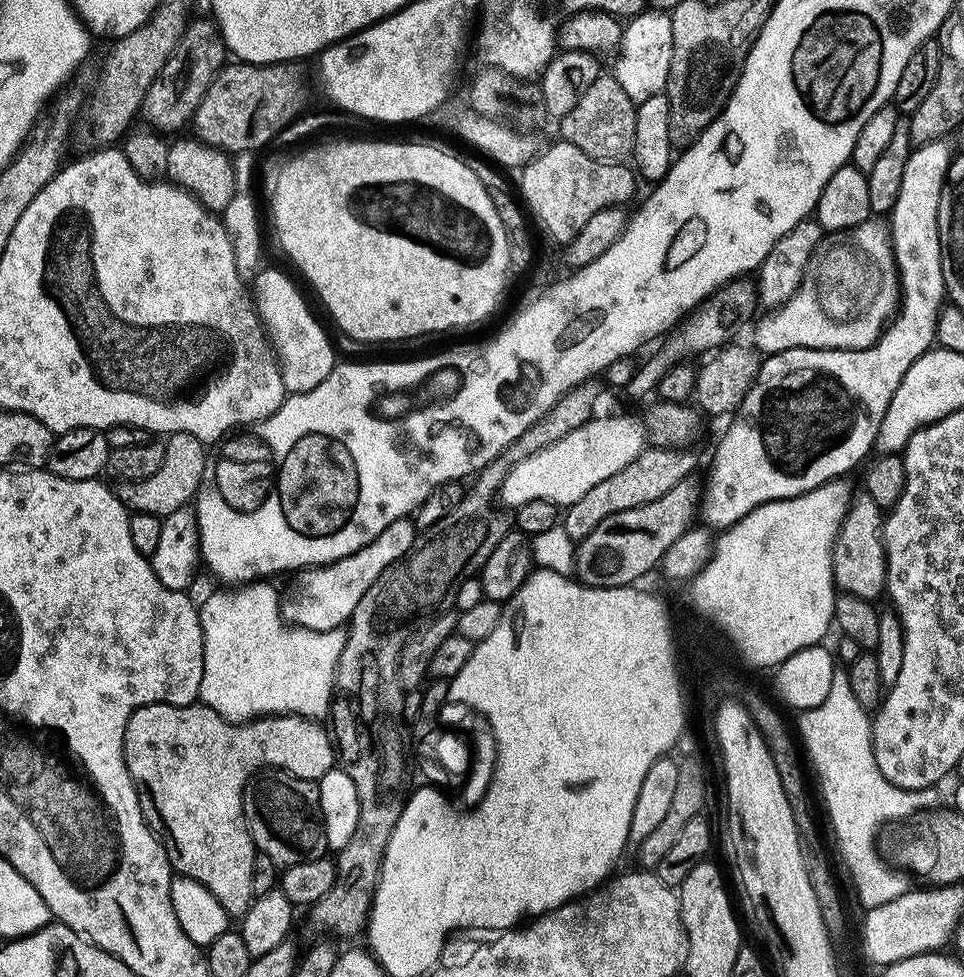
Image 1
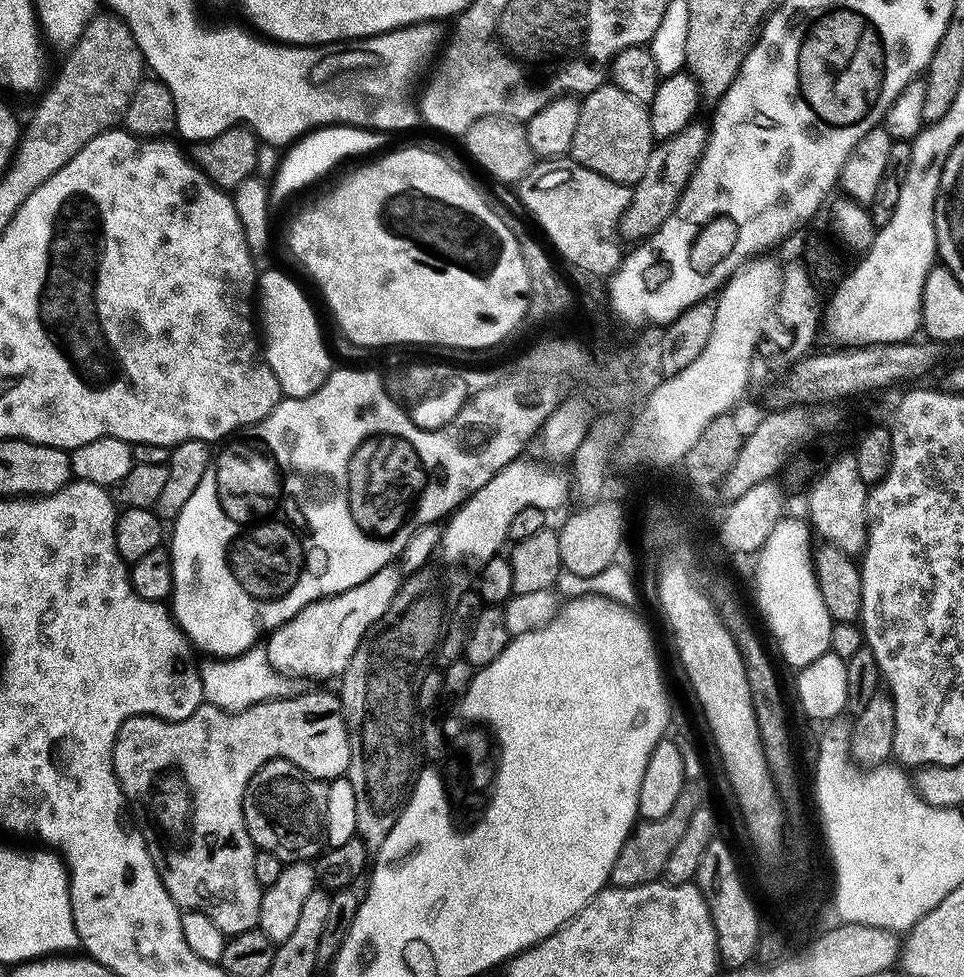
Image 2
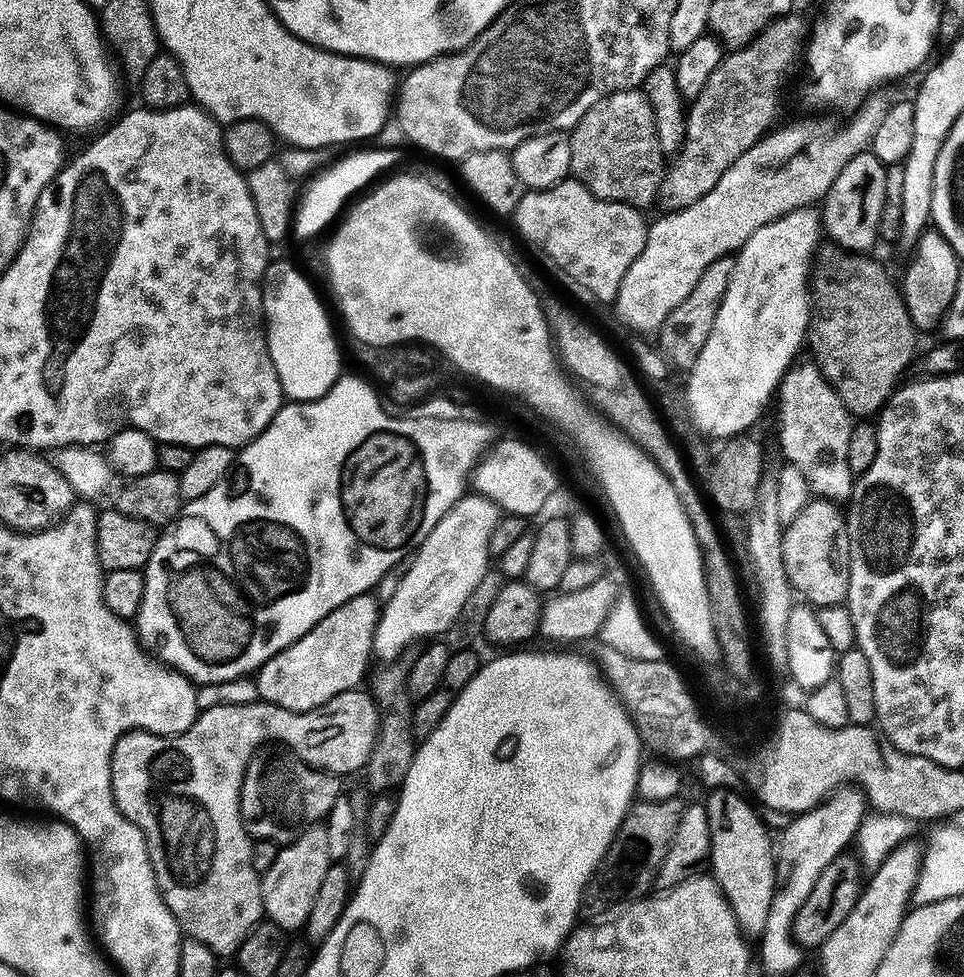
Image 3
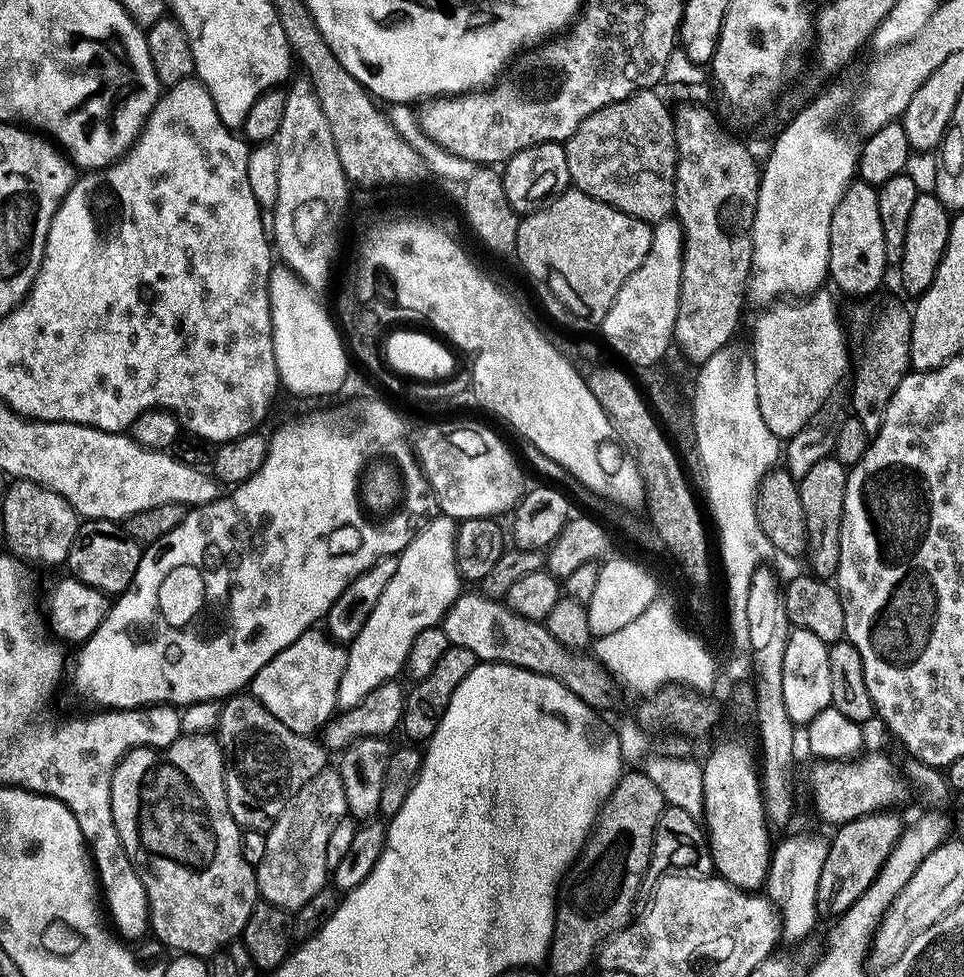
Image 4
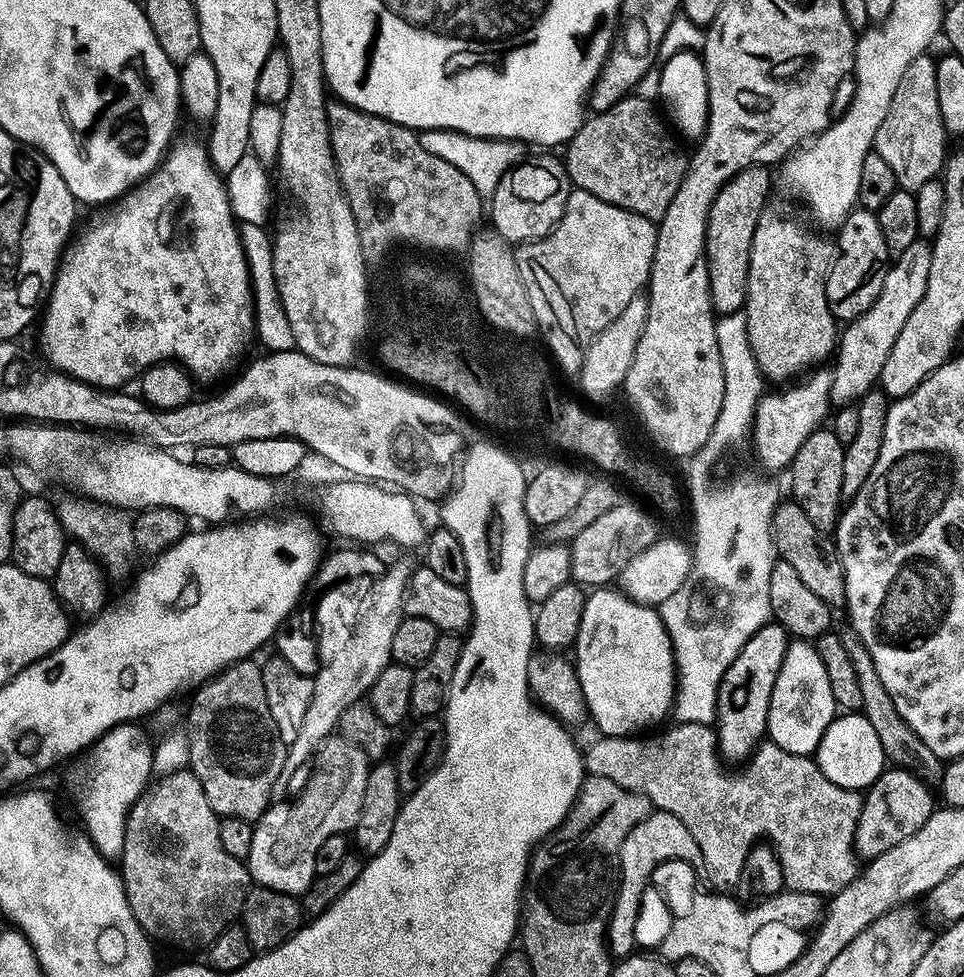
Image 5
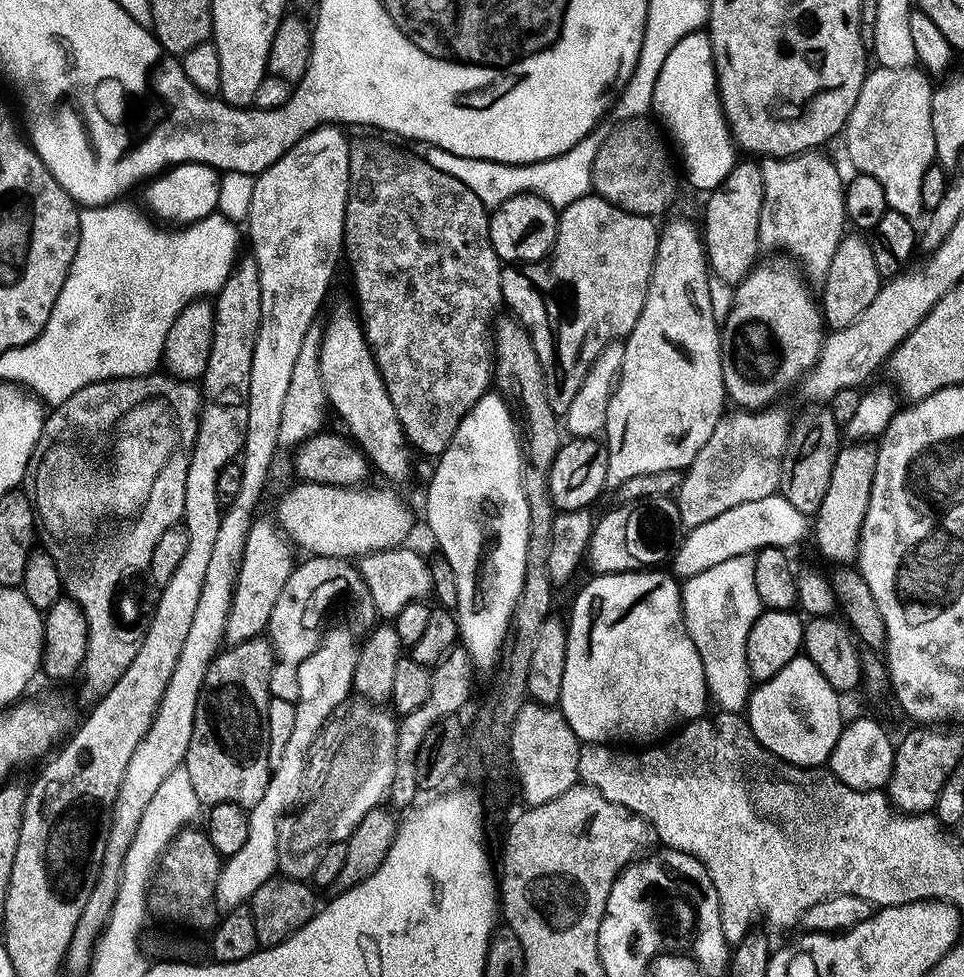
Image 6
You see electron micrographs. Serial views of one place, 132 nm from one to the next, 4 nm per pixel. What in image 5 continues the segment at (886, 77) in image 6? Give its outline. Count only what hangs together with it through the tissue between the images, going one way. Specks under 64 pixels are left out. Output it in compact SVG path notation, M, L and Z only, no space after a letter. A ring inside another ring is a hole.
M928 54L917 57L906 68L873 145L874 150L890 166L897 185L913 194L926 182L935 179L943 171L946 162L946 133L937 102L936 63L930 57Z

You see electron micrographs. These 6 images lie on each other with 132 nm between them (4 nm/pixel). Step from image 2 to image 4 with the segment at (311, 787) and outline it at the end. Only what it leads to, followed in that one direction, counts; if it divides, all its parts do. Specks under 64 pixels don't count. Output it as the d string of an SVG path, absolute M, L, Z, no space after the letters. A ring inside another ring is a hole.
M237 694L223 701L214 732L226 761L226 802L234 822L244 830L269 829L292 796L330 764L329 749L319 739L300 736L290 726L282 726L251 694Z

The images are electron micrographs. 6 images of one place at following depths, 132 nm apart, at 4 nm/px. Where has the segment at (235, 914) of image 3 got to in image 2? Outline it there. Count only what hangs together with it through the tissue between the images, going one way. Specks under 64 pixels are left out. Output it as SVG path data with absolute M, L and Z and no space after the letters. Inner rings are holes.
M304 692L301 696L289 694L275 700L263 700L261 704L251 704L250 707L243 708L241 712L225 712L223 708L216 708L213 704L204 702L185 720L164 720L160 716L131 716L122 722L112 747L112 769L116 775L116 781L120 783L120 791L130 805L131 815L132 812L136 815L135 823L148 844L148 853L159 865L160 877L170 898L181 909L207 914L210 922L214 922L214 926L218 926L218 930L228 938L255 929L259 922L259 904L262 902L263 891L258 878L254 878L254 858L258 849L244 825L244 791L252 775L271 760L288 760L294 766L298 766L303 775L311 776L313 780L331 782L341 779L347 773L344 771L347 770L348 763L351 760L353 763L354 748L348 745L348 728L344 725L343 714L340 713L339 698L331 696L328 692Z

